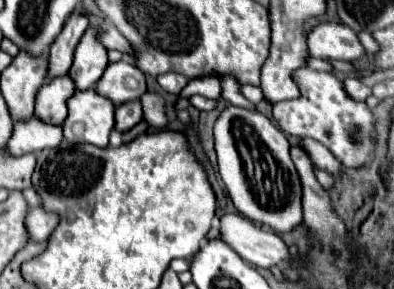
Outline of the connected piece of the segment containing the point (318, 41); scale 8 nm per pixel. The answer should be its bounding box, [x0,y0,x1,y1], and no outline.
[308,22,366,62]

